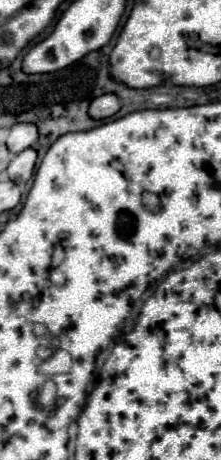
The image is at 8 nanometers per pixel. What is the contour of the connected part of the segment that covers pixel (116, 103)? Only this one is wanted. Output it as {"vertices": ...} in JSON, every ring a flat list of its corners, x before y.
{"vertices":[[110,92,110,94,102,94,102,96,94,98,88,114,92,114,92,118,96,118,96,120,102,120,102,118,114,116,118,110,120,110,120,98]]}

